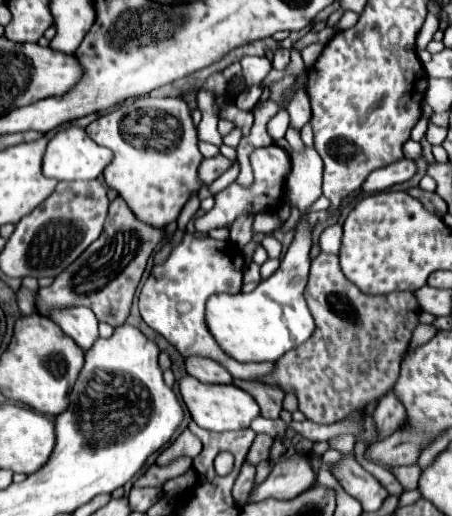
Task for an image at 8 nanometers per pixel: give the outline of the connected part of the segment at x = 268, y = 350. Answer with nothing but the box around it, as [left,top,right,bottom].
[205,221,315,363]

